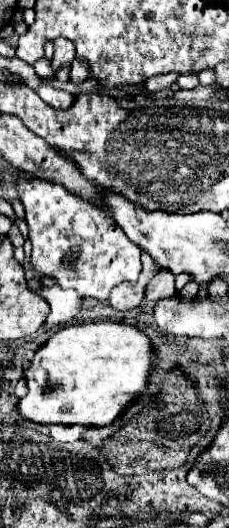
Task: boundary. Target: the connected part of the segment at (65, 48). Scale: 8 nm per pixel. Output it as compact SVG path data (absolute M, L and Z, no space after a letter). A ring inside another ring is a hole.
M58 39L54 41L54 57L52 57L52 71L58 73L64 65L72 65L76 53L74 53L74 43L68 39Z

